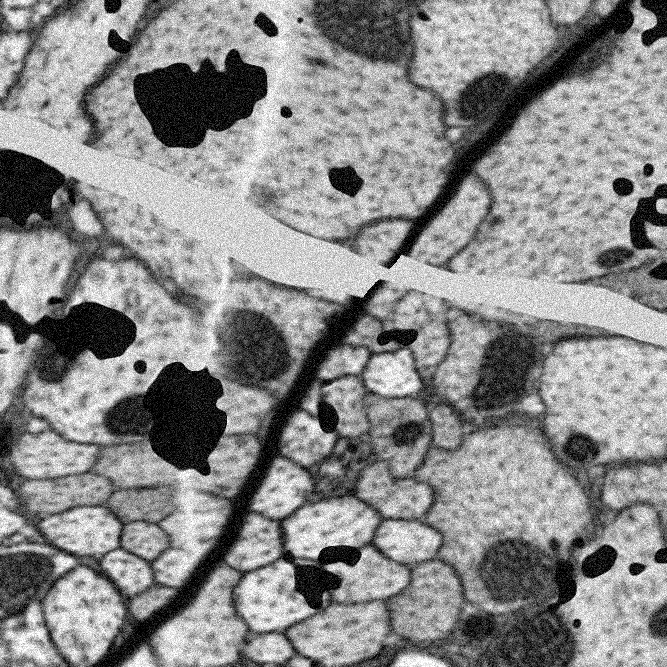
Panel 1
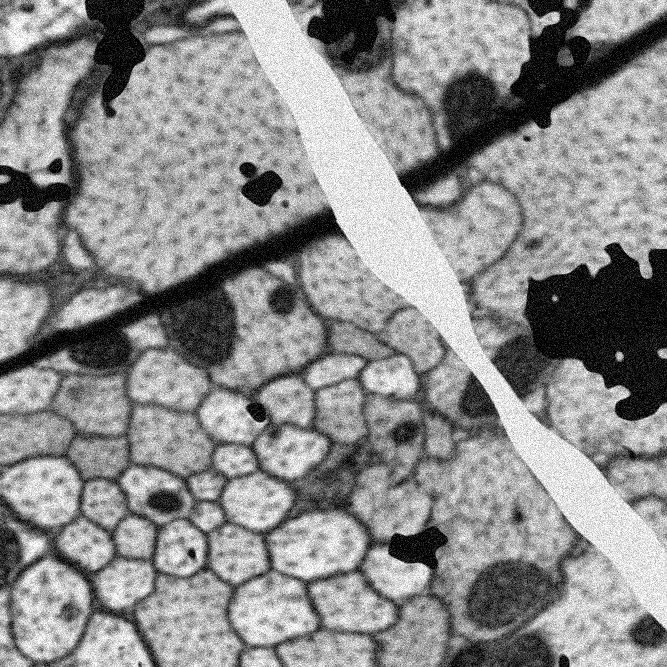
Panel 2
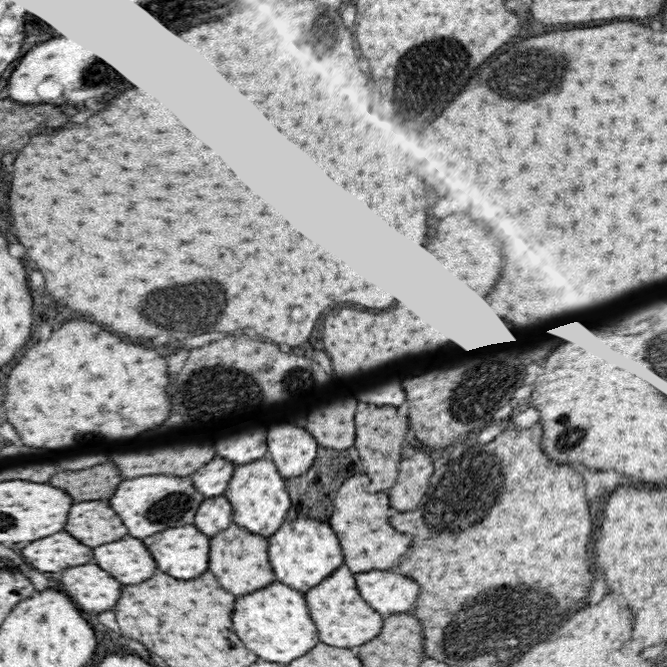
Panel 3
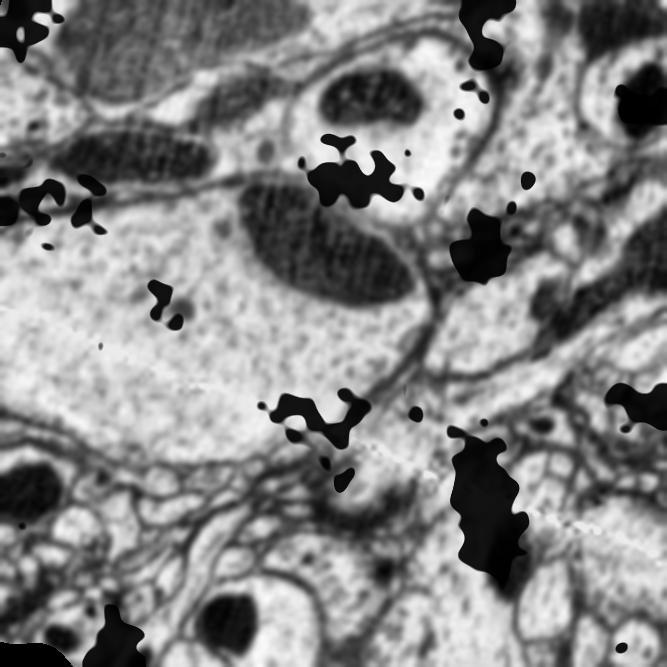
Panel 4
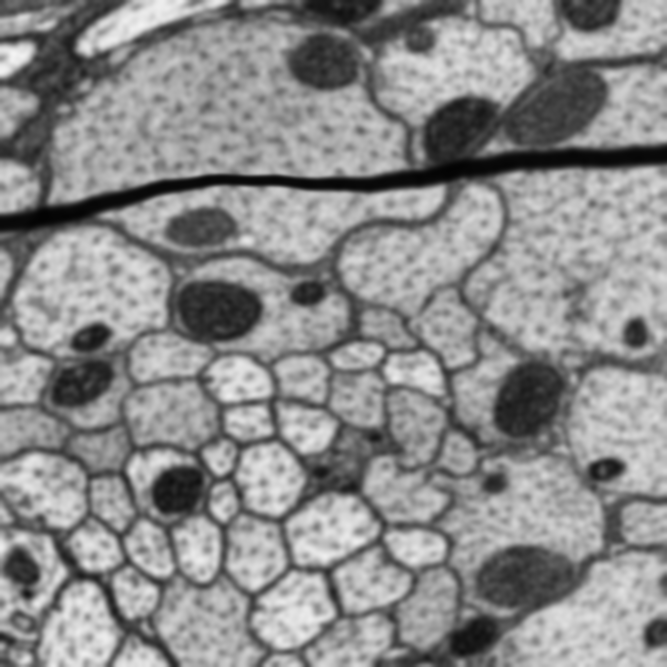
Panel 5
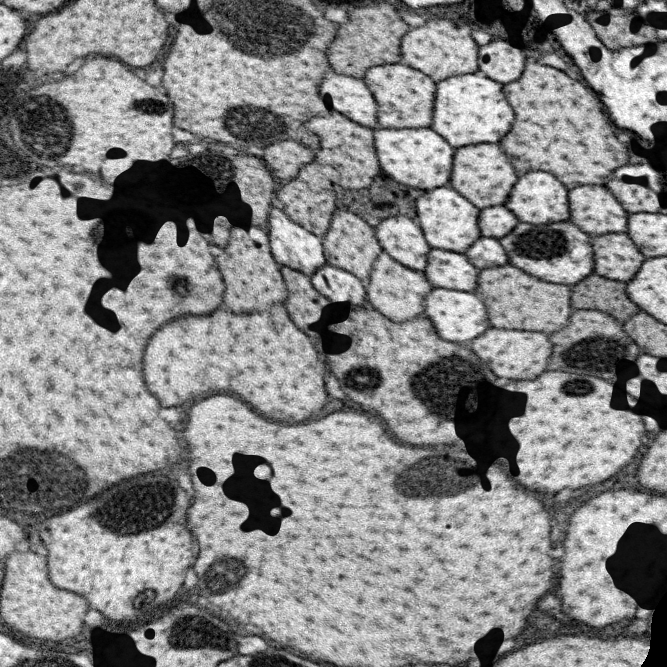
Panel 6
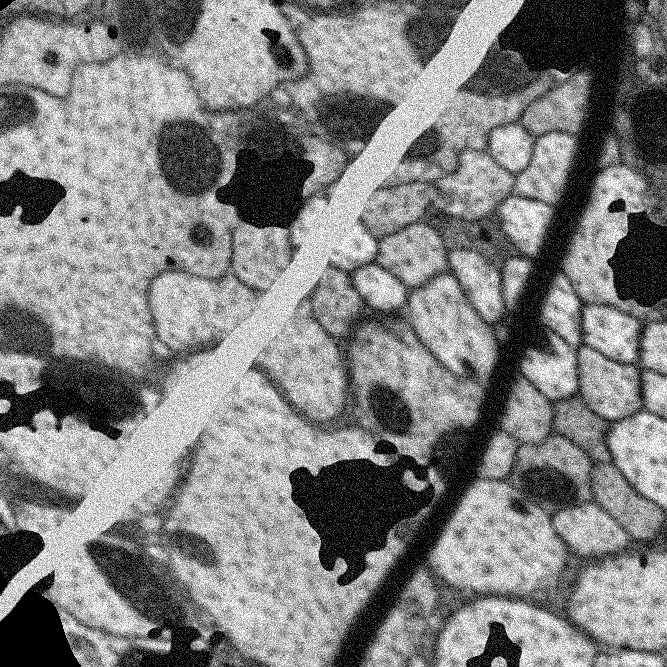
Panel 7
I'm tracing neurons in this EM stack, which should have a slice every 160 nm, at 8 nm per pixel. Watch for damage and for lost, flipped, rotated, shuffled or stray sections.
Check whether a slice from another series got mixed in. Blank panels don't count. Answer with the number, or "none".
4

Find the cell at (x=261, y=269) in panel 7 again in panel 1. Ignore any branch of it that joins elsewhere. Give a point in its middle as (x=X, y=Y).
(x=420, y=323)

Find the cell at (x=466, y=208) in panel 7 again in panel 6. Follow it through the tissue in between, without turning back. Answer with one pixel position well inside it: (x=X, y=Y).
(x=361, y=164)

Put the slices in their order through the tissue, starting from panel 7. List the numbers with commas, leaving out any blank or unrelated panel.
7, 3, 6, 5, 2, 1

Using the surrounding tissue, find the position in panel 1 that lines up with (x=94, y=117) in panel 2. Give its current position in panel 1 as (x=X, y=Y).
(x=109, y=84)

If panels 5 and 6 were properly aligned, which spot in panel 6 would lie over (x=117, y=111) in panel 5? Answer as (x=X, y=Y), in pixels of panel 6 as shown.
(x=417, y=641)

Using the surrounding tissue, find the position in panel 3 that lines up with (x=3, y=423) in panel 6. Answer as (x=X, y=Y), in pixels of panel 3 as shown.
(x=587, y=104)

